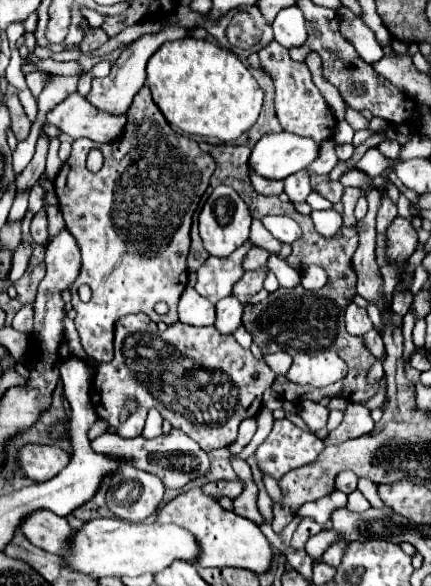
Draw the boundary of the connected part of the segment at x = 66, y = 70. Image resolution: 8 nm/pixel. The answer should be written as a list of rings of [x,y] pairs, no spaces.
[[[48,58],[40,60],[35,65],[45,72],[55,75],[69,76],[82,74],[81,67],[76,61],[57,62]]]

